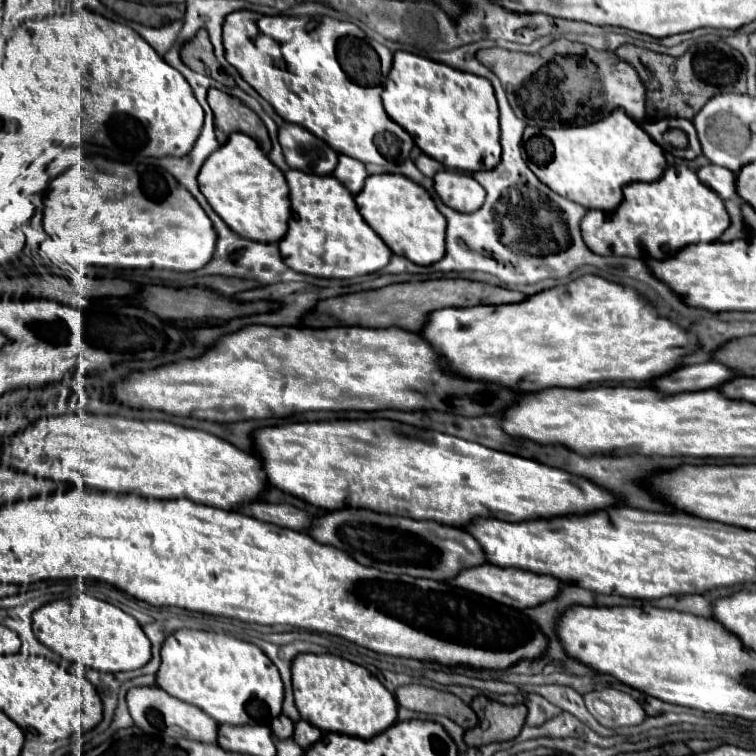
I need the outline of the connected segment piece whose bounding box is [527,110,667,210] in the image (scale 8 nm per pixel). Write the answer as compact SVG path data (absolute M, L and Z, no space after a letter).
M615 110L593 124L560 128L547 136L553 146L551 160L527 162L527 166L551 190L589 210L615 210L629 182L655 182L667 168L663 148L625 110Z

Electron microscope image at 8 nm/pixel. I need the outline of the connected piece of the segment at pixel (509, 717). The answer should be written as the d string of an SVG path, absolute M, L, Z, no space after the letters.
M481 694L473 698L471 708L477 712L479 724L471 730L465 730L465 742L469 746L481 746L489 742L517 738L527 716L525 704L507 706L507 704L489 700Z

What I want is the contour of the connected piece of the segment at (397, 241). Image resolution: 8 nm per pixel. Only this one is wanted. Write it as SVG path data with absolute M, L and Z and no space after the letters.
M375 174L367 178L363 190L355 196L355 202L367 224L383 238L383 242L387 242L395 254L423 266L443 258L447 222L421 184L401 174Z

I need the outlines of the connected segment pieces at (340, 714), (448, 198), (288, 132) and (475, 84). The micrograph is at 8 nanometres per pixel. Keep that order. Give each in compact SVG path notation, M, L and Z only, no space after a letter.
M299 654L293 660L293 694L301 718L323 732L373 738L397 722L395 696L367 668L335 654Z
M441 170L433 176L439 198L459 212L475 212L485 200L483 186L467 174Z
M285 122L279 128L279 144L289 168L311 174L331 174L337 166L337 152L299 124Z
M395 52L393 68L387 76L387 84L383 90L383 106L385 112L403 126L415 144L431 158L439 160L447 168L477 172L491 170L501 160L501 144L499 144L499 110L493 94L493 86L487 78L475 76L469 72L455 70L447 64L411 54L411 52Z

